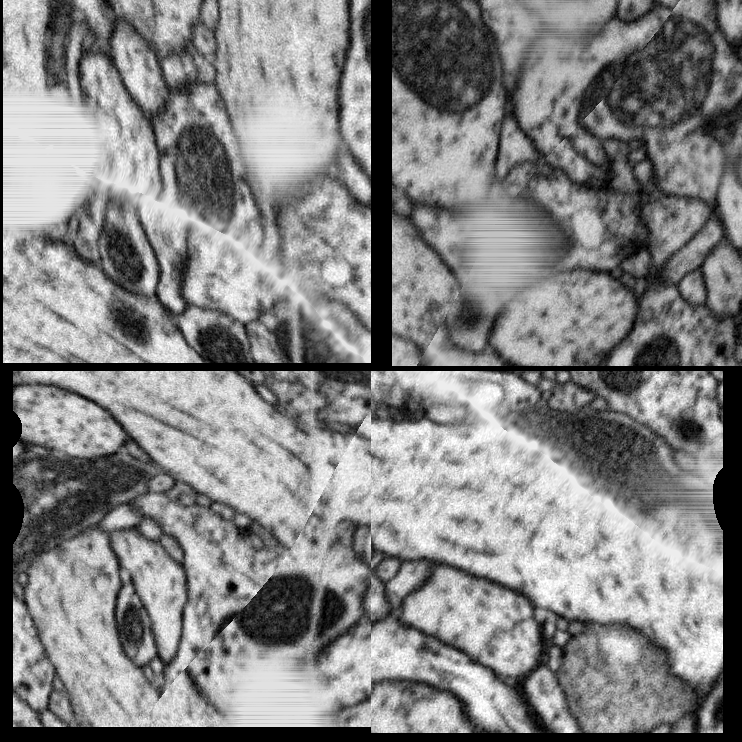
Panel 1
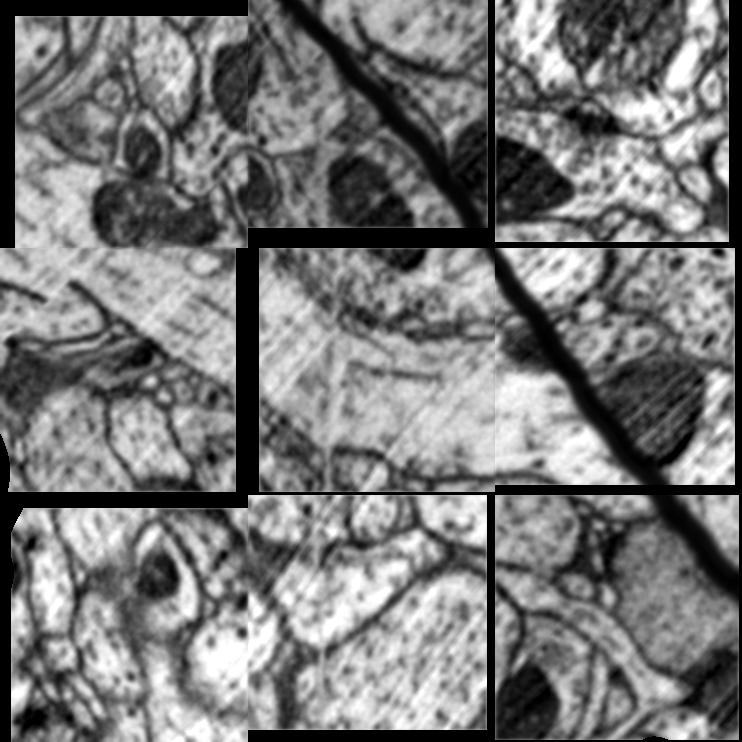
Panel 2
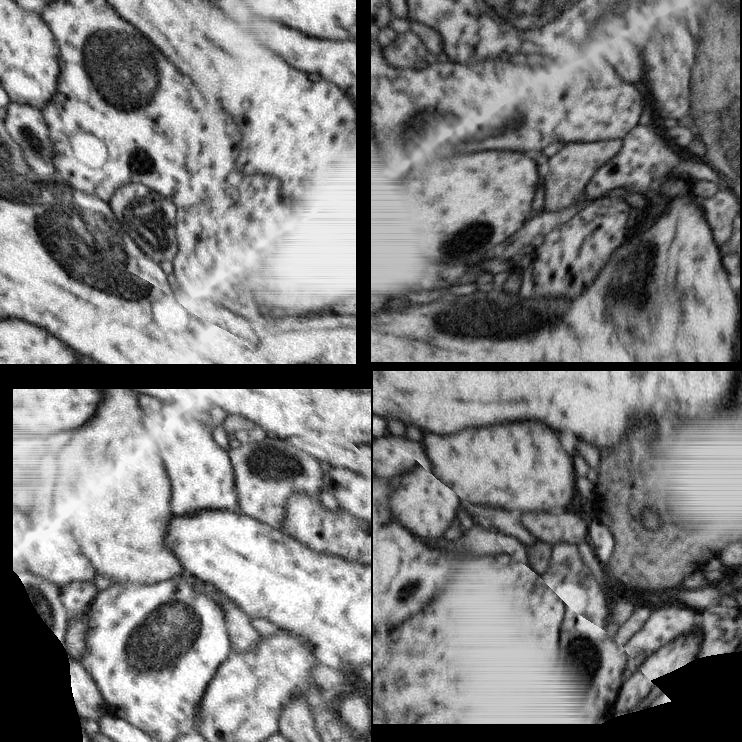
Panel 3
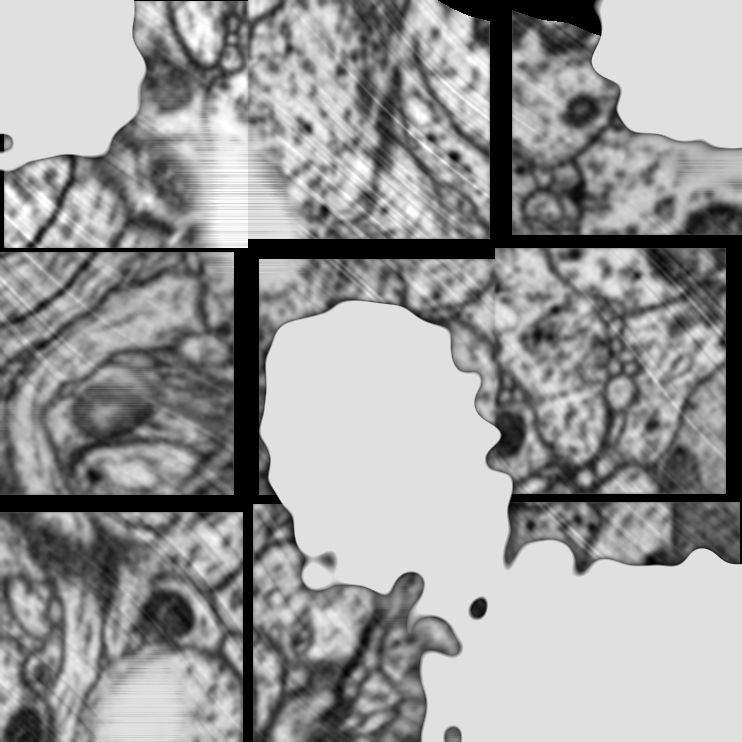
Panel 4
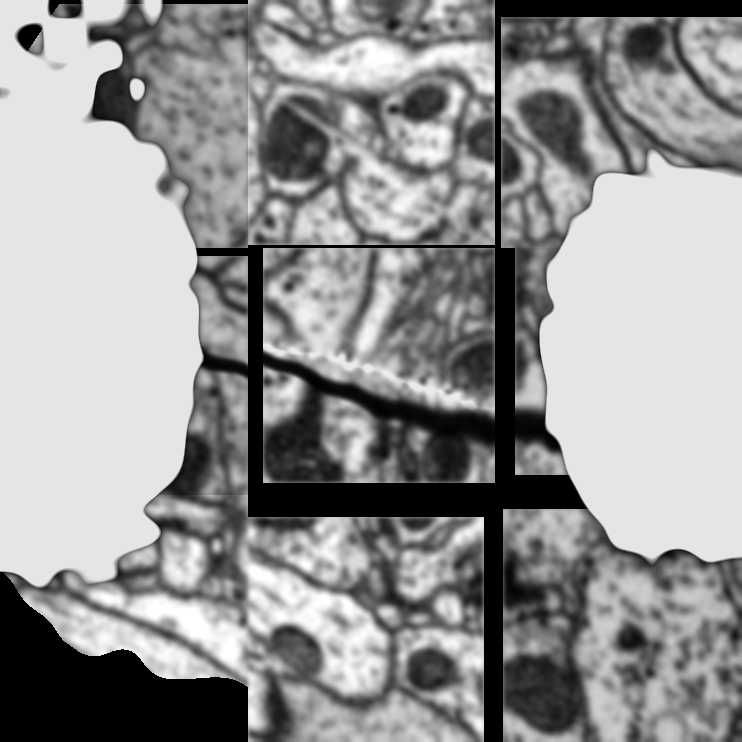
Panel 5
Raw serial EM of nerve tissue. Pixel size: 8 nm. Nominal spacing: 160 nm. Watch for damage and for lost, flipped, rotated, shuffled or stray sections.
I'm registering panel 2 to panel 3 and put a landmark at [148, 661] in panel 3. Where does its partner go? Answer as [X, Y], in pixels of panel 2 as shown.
[117, 635]

